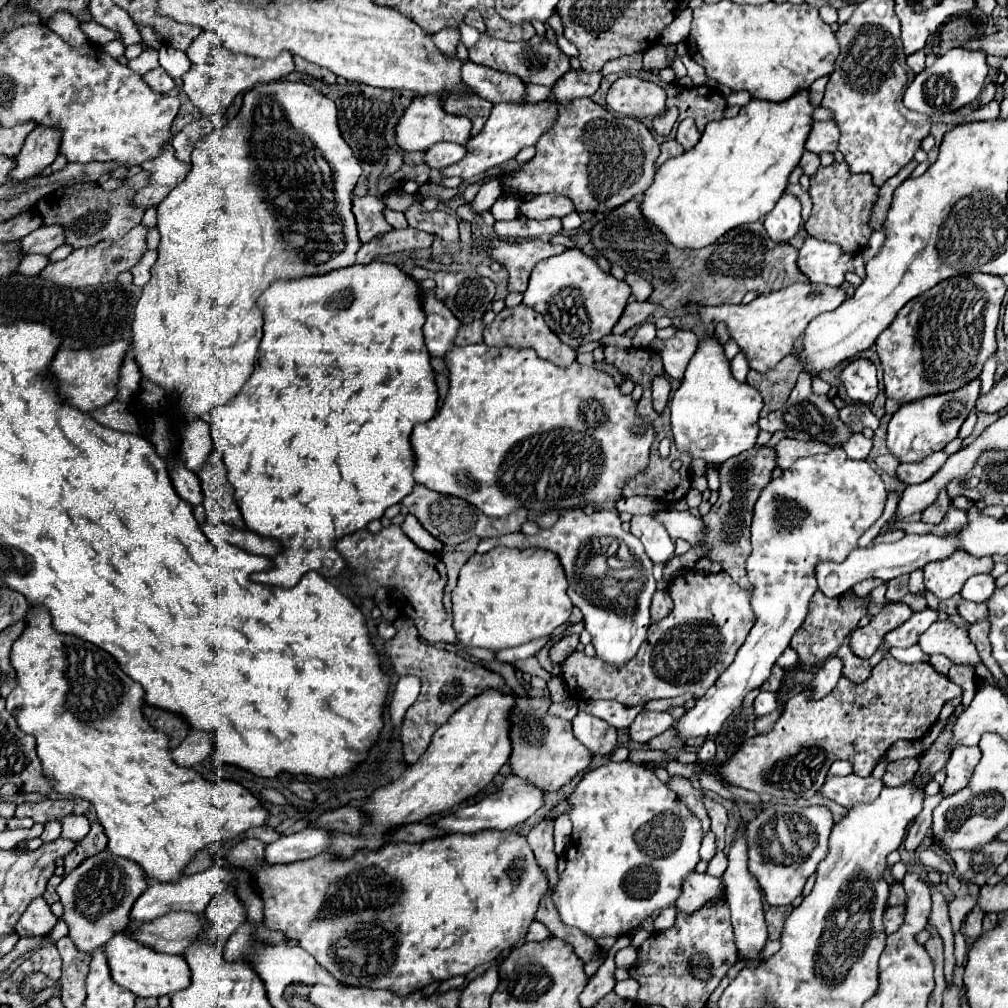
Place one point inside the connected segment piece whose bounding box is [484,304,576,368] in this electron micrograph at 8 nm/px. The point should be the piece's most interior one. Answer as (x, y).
(518, 327)

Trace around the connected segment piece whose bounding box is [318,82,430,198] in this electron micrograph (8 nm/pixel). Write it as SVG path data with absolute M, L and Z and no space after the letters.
M320 84L318 88L322 94L326 94L328 98L332 98L338 106L338 122L340 122L340 132L344 136L344 140L348 142L348 146L352 148L356 160L362 166L362 176L358 180L358 186L354 190L354 196L384 196L390 190L398 190L402 188L408 180L414 180L416 184L426 184L428 182L428 172L430 168L424 166L424 162L420 160L410 160L404 162L404 166L388 176L388 178L380 178L380 172L384 170L384 164L388 160L390 154L394 154L398 150L396 140L394 140L394 126L400 118L400 114L404 112L404 106L408 106L408 102L412 100L412 94L404 94L398 90L376 90L372 86L364 86L364 84L342 84L342 86L326 86Z

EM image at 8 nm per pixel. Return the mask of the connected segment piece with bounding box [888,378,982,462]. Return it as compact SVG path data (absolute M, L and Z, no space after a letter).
M974 378L958 390L926 396L926 398L902 404L888 424L888 450L900 462L920 462L934 450L942 450L950 440L956 438L962 422L974 410L974 404L980 394L980 386L982 386L980 378Z

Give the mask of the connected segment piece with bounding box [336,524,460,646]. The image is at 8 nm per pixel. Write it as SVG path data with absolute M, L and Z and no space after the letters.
M392 524L388 528L382 528L378 534L370 534L366 530L354 532L338 540L336 550L346 558L350 568L356 572L352 582L360 596L374 596L378 588L386 588L394 604L402 608L400 612L416 622L422 640L430 644L446 642L460 646L460 642L456 642L456 634L452 628L452 614L448 614L442 604L444 588L448 582L446 566L438 556L420 550L400 530L400 526Z

